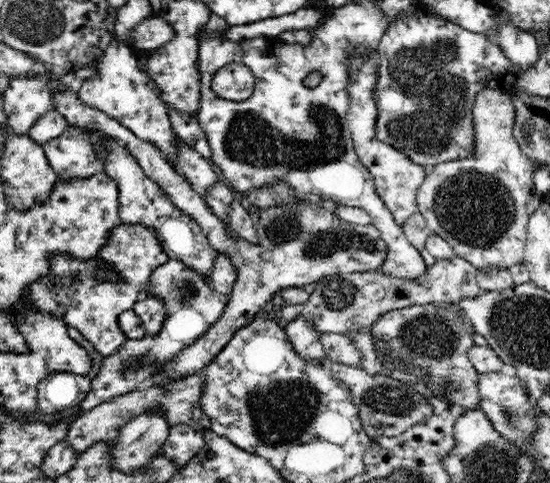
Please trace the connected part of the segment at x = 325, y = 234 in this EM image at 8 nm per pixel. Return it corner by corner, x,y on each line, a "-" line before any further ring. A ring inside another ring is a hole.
51,89
51,101
54,109
64,114
71,126
77,128
94,128
103,131
119,141
140,163
144,174
155,180
168,194
168,198
183,213
193,218
209,240
209,243
219,253
229,256
237,279
230,298
226,298
225,311
218,320
207,330
201,339
193,345
181,349
165,369
167,379
179,379
185,373
197,374
219,356
229,340
241,329
248,327
251,321
260,315
259,310
271,299
287,287
302,287
309,283
318,282
323,277
338,273
379,272
379,267
387,259
387,244
383,241
380,231
373,225
357,225
342,223
335,215
330,215
317,204
287,204
283,208
267,208
260,211
260,225
256,227
259,249
249,251
249,239
231,234
206,204
206,201
192,188
191,182
180,171
169,163
161,154
159,146
153,142
137,137
127,126
120,124
116,118
109,116
95,106
89,106
80,99
73,89

